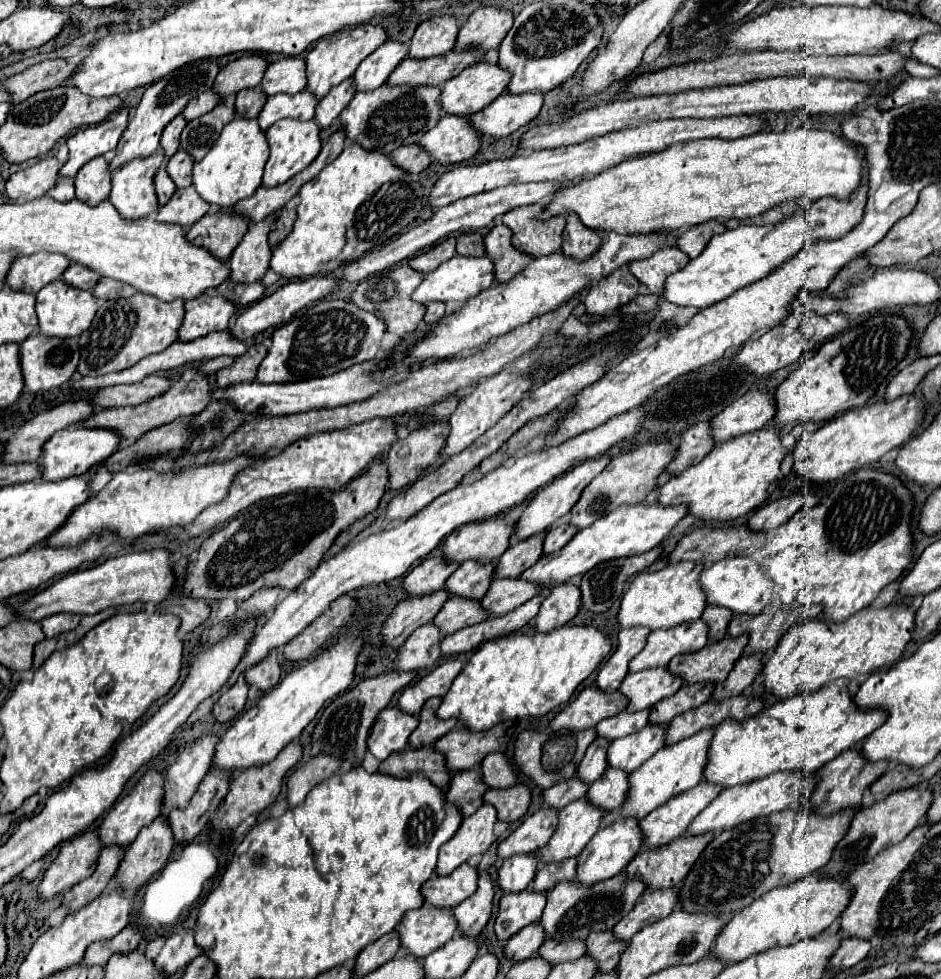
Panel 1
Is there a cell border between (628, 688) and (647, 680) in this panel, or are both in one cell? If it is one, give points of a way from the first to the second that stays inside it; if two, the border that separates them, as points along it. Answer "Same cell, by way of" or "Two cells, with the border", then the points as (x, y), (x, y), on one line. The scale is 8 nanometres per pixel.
Same cell, by way of (633, 688)

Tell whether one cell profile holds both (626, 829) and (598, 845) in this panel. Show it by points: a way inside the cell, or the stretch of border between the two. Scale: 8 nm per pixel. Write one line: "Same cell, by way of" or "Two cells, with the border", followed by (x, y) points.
Same cell, by way of (612, 837)

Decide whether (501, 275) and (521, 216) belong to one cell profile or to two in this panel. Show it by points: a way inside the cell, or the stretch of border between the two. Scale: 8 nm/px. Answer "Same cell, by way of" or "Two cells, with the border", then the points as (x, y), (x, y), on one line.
Two cells, with the border (500, 221), (504, 222), (505, 226), (508, 226), (509, 230), (513, 231), (513, 246), (523, 254), (534, 258)

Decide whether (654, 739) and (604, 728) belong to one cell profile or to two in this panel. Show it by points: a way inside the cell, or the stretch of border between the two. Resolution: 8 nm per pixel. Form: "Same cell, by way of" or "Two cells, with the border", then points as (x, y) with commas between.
Two cells, with the border (611, 742), (628, 735), (633, 735), (649, 724)

